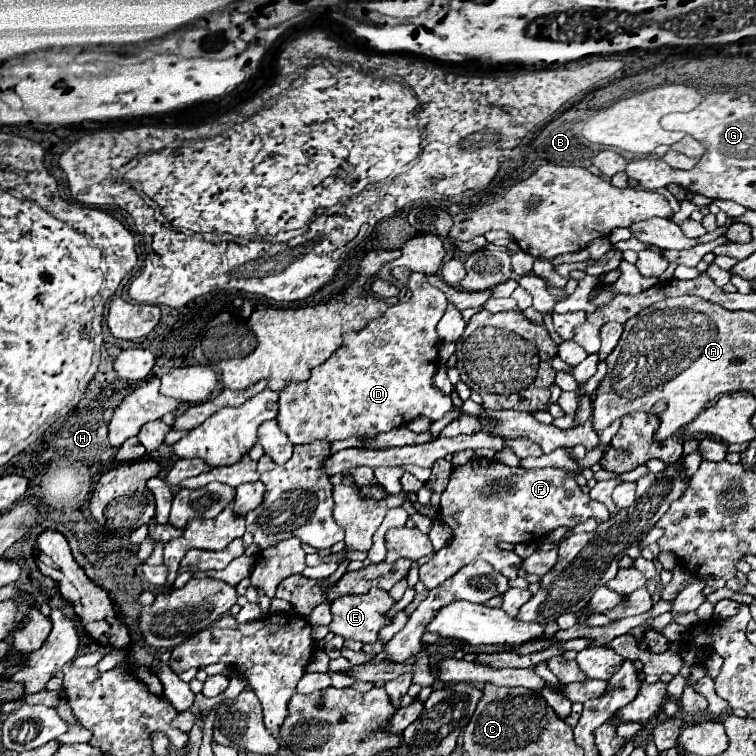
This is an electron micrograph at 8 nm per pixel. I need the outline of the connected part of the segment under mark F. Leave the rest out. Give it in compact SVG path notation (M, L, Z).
M473 459L467 465L459 465L451 473L451 481L441 495L439 519L451 527L453 539L449 545L435 551L435 555L419 567L419 581L433 589L451 575L455 575L461 567L483 559L495 571L505 575L507 579L515 579L519 575L521 557L515 551L503 551L499 541L521 543L521 541L539 541L547 533L557 527L573 529L589 517L595 517L599 523L609 519L607 507L603 503L593 501L589 495L581 491L575 477L579 473L559 467L545 469L521 469L507 467L499 461L489 459Z

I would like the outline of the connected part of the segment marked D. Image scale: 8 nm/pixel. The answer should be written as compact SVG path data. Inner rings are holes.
M411 273L409 277L411 297L391 305L383 317L369 321L363 329L343 335L343 347L327 359L327 363L313 367L311 377L303 383L291 383L279 393L279 411L277 423L287 433L293 445L311 443L317 439L337 441L353 435L373 437L381 431L391 431L393 427L405 425L417 415L427 415L431 421L443 419L449 411L455 411L453 401L433 385L433 373L437 371L437 351L439 337L435 325L445 313L447 299L445 293L431 287L423 273Z

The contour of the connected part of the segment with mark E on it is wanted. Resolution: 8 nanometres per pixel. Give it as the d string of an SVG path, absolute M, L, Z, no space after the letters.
M371 589L365 595L339 597L331 603L333 621L329 623L329 631L345 639L373 643L377 641L379 629L389 623L385 611L391 609L393 603L395 601L383 589Z

